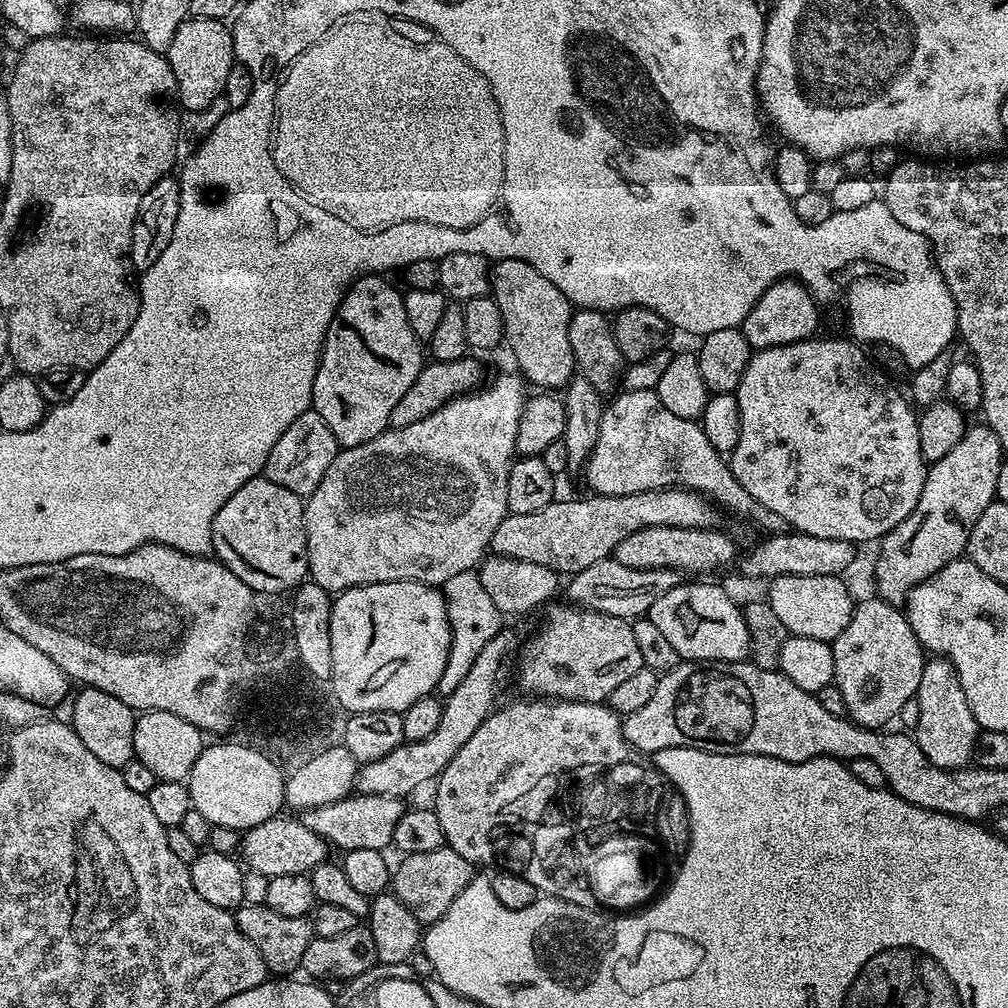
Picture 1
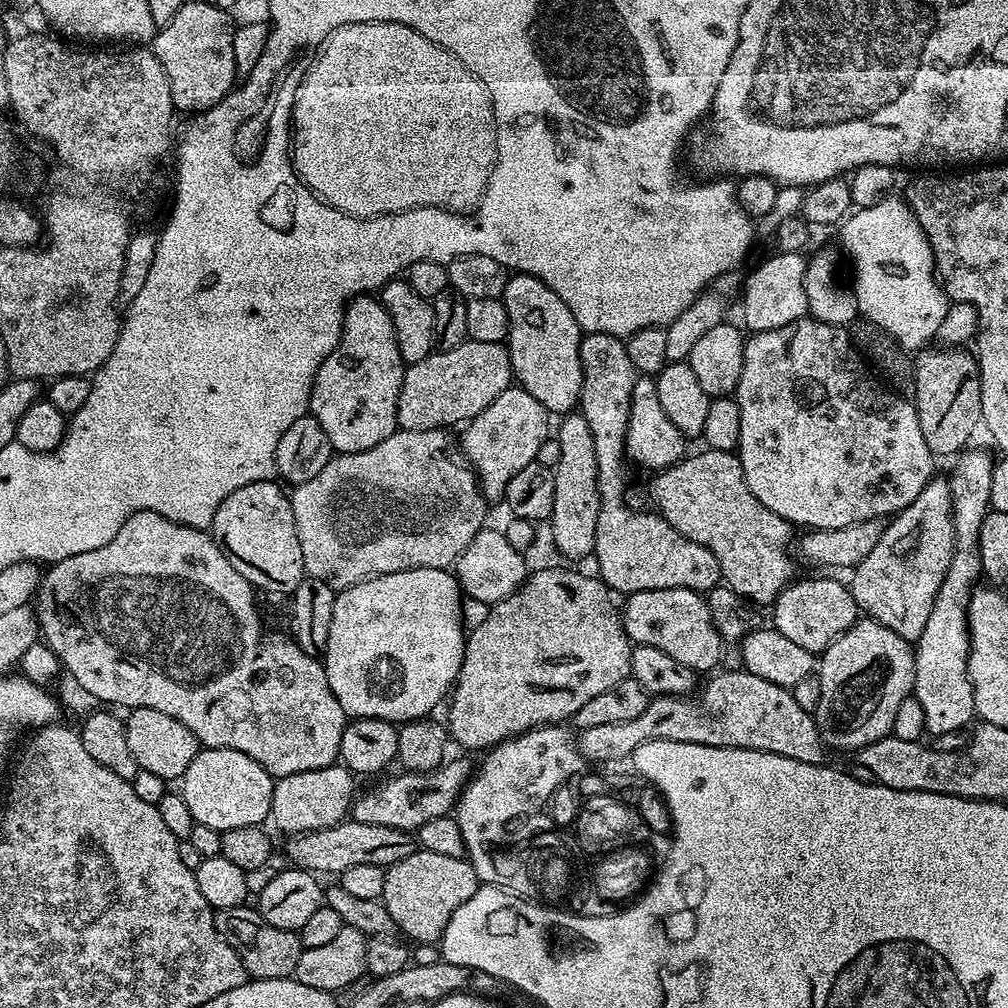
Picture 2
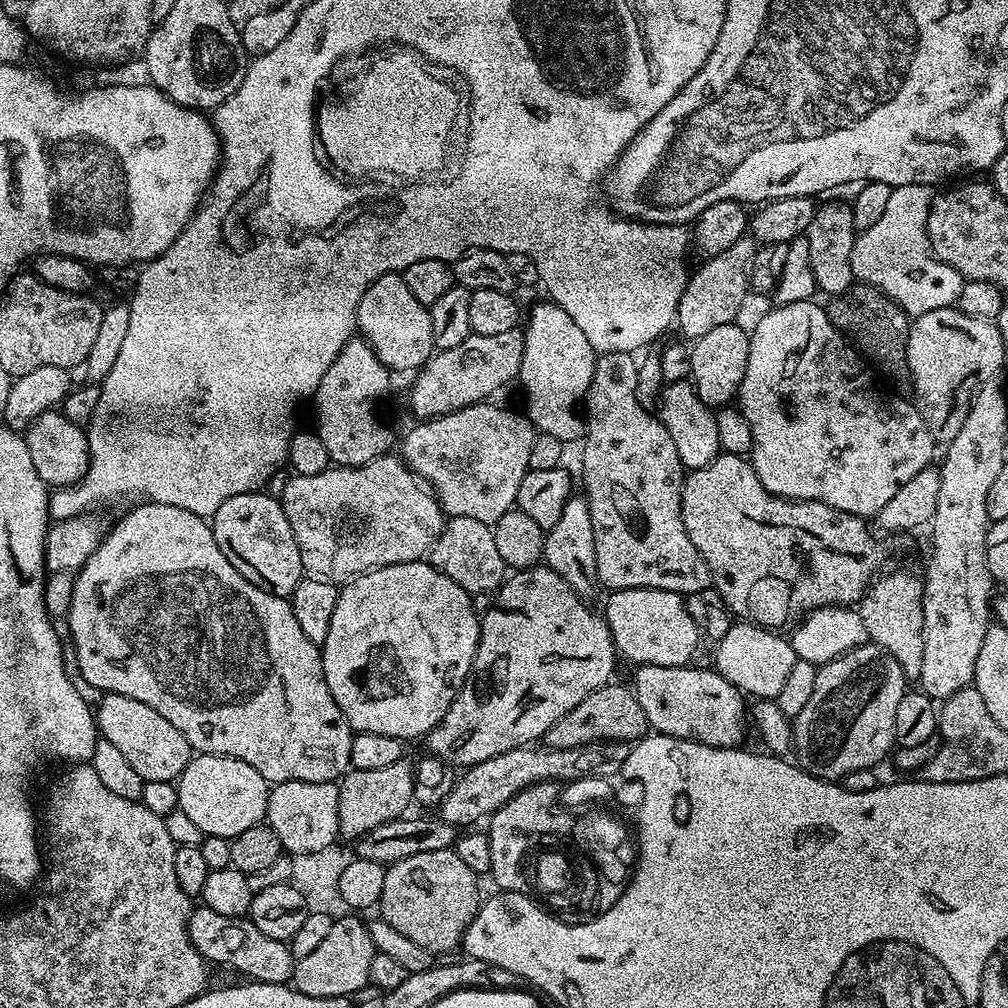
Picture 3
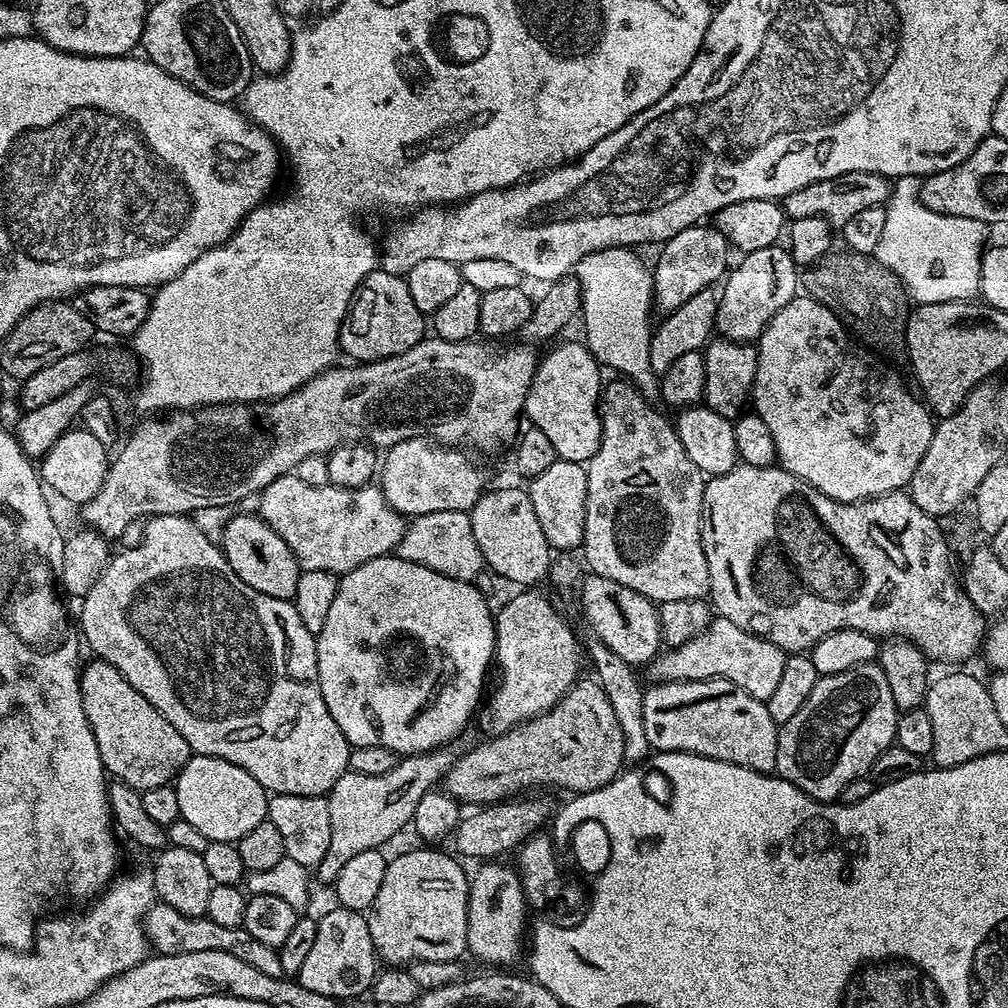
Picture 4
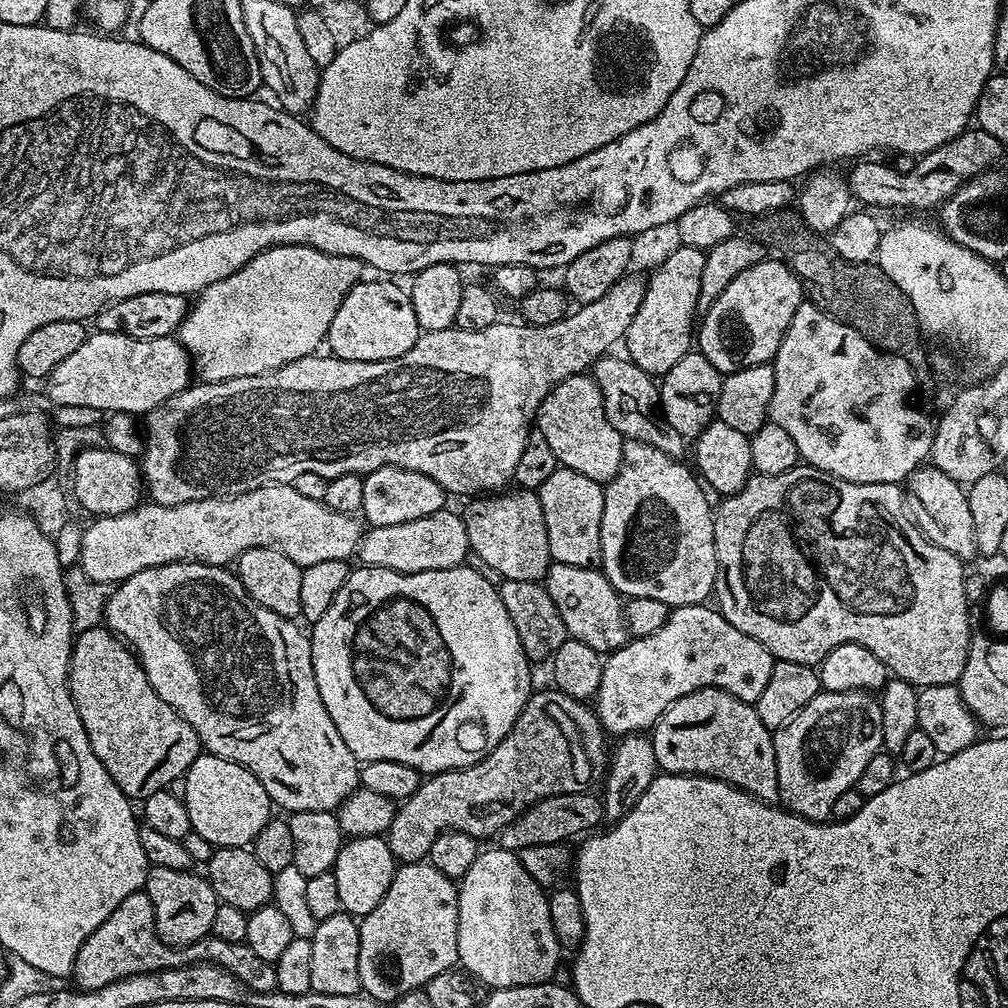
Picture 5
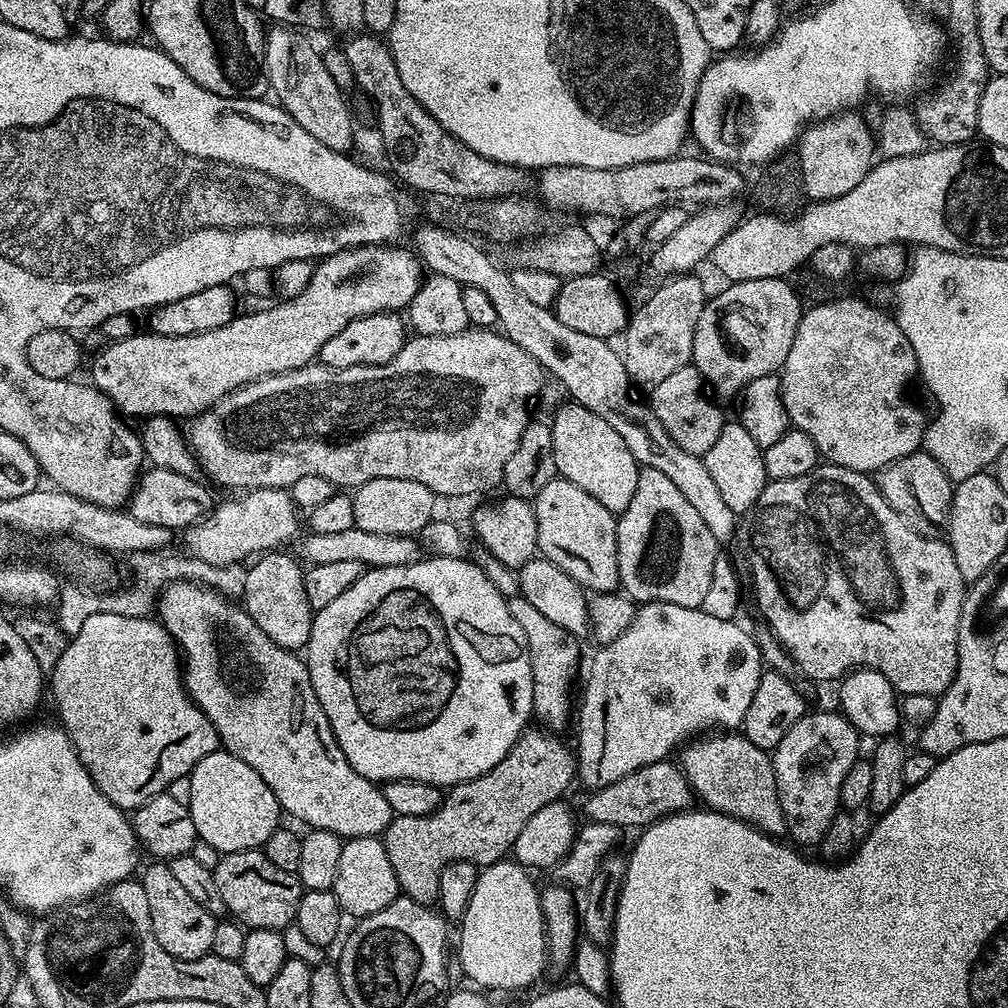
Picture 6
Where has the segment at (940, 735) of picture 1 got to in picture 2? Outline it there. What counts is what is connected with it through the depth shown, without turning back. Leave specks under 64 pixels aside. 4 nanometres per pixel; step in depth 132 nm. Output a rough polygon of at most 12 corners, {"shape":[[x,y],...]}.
{"shape":[[972,446],[950,483],[956,549],[916,653],[929,737],[976,716],[968,603],[994,460]]}

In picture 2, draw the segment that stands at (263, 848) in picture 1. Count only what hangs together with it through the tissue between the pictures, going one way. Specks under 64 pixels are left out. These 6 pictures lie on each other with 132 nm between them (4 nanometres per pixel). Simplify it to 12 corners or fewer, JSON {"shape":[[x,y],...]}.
{"shape":[[345,818],[293,835],[289,861],[313,874],[391,864],[413,833]]}

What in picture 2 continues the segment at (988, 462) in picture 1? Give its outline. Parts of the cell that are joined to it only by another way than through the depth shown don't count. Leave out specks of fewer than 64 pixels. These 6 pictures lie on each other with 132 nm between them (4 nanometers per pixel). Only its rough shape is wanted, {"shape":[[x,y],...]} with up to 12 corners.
{"shape":[[933,478],[851,573],[857,609],[914,642],[955,549]]}

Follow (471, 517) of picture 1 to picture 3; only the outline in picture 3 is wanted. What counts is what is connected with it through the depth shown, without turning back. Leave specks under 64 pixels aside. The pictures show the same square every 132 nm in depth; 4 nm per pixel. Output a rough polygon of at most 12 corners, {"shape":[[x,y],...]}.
{"shape":[[385,454],[284,484],[309,577],[427,557],[446,513]]}

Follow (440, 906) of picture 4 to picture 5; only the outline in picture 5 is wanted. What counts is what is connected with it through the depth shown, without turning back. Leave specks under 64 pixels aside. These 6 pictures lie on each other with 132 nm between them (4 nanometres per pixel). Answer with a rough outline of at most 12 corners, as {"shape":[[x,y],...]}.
{"shape":[[401,863],[360,921],[363,995],[388,1006],[458,964],[457,881]]}

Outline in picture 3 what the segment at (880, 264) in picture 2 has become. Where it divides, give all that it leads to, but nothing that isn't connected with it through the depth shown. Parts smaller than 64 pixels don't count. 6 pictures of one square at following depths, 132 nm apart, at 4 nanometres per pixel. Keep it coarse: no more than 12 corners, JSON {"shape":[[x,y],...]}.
{"shape":[[926,184],[893,188],[852,274],[915,318],[959,301],[932,252]]}

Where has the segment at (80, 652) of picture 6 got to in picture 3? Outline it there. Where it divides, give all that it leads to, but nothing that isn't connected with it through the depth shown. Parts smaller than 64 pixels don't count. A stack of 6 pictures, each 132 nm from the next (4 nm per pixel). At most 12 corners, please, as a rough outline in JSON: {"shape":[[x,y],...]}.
{"shape":[[106,692],[99,735],[145,780],[179,781],[194,755],[158,710]]}

